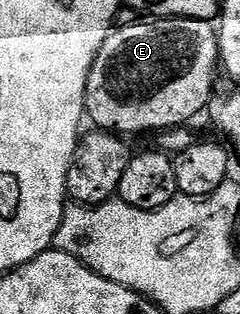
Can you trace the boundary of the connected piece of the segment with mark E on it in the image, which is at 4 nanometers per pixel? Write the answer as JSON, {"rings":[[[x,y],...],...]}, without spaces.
{"rings":[[[154,18],[151,20],[136,20],[133,26],[124,26],[121,28],[113,29],[112,33],[108,35],[106,41],[102,44],[102,48],[98,52],[98,56],[94,60],[94,64],[90,68],[90,76],[86,80],[86,96],[84,97],[84,109],[86,111],[87,117],[92,118],[92,126],[99,128],[101,130],[106,130],[109,132],[119,132],[121,135],[129,136],[128,134],[144,134],[147,130],[156,130],[155,132],[163,132],[166,130],[175,130],[177,128],[184,128],[189,125],[188,121],[191,118],[196,118],[199,114],[203,115],[208,108],[208,101],[212,99],[214,93],[214,87],[212,84],[216,80],[216,70],[218,74],[218,67],[220,66],[220,48],[218,46],[218,36],[216,35],[216,26],[212,22],[203,22],[202,20],[190,20],[189,18]]]}

